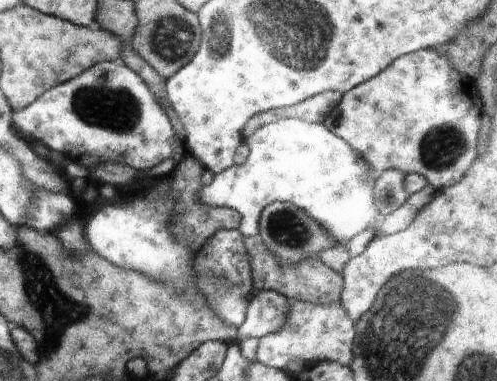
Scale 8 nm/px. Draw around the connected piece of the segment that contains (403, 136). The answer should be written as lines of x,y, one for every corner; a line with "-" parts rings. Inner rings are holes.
423,49
423,51
417,51
417,53
413,53
413,55
402,55
400,58
395,59
391,65
383,69
381,73
369,79
369,81
364,81
353,87
353,89
346,91
342,94
341,101
339,101
338,105
335,105
335,107
323,117
322,124
327,131
344,139
351,147
355,147
357,151
361,152
361,155
363,155
375,169
379,169
380,173
385,171
385,169
389,169
389,167
395,167
395,169
399,169
399,171
403,171
403,173
407,174
419,173
419,175
423,175
423,177
429,181
429,185
431,185
433,189
443,189
443,187
447,187
447,185
457,183
457,181
469,171
471,161
477,157
475,145
477,145
477,135
479,135
479,119
481,119
481,99
479,99
479,95
477,95
475,85
473,85
469,79
461,77
457,71
453,71
445,55
439,55
439,53
433,51
433,49

